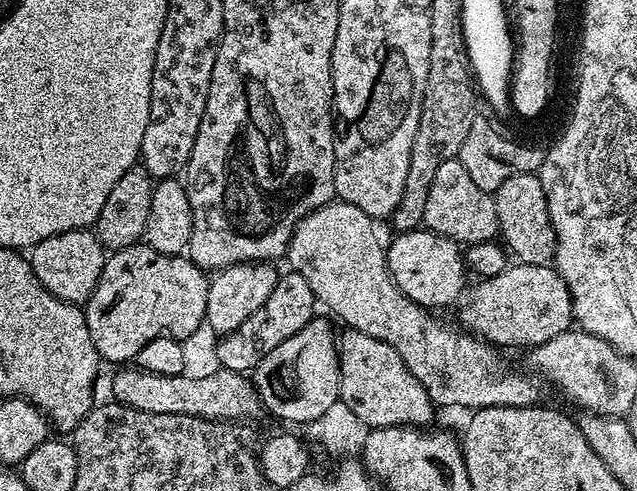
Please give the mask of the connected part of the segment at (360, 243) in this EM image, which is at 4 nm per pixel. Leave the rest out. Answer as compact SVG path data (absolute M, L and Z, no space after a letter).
M340 200L328 202L303 219L293 229L289 241L287 262L292 269L311 284L311 292L318 303L321 302L330 310L330 315L338 314L350 330L367 332L367 336L375 336L375 340L383 340L399 352L399 356L407 364L407 368L423 384L427 396L434 407L466 406L466 411L482 410L488 406L531 406L538 401L537 386L525 374L517 370L505 370L496 349L468 332L456 334L449 326L443 326L432 318L426 307L415 304L391 280L389 269L385 264L386 243L381 243L377 235L378 223L367 212L355 208L355 204L347 204Z

